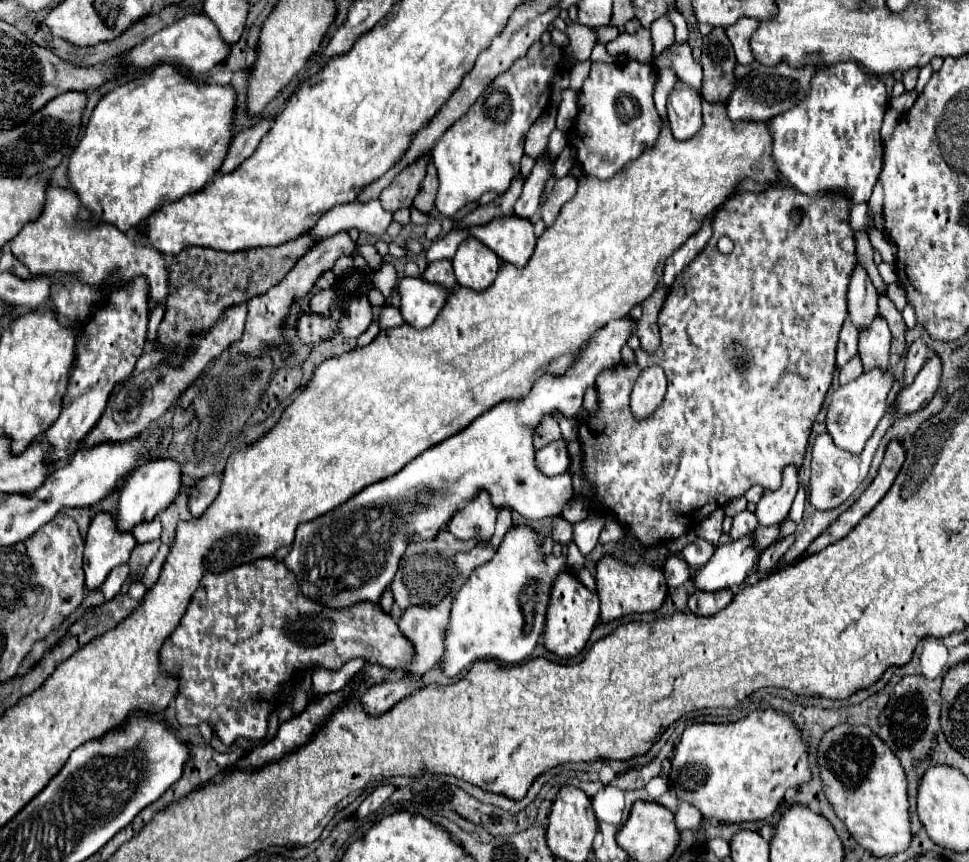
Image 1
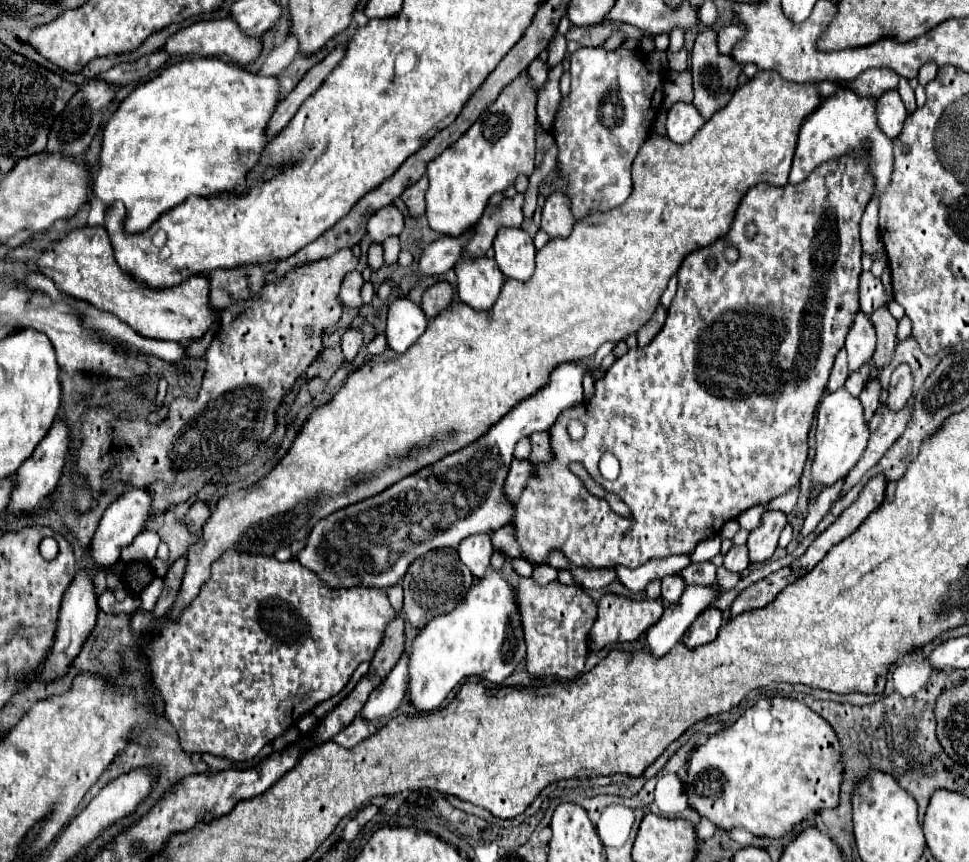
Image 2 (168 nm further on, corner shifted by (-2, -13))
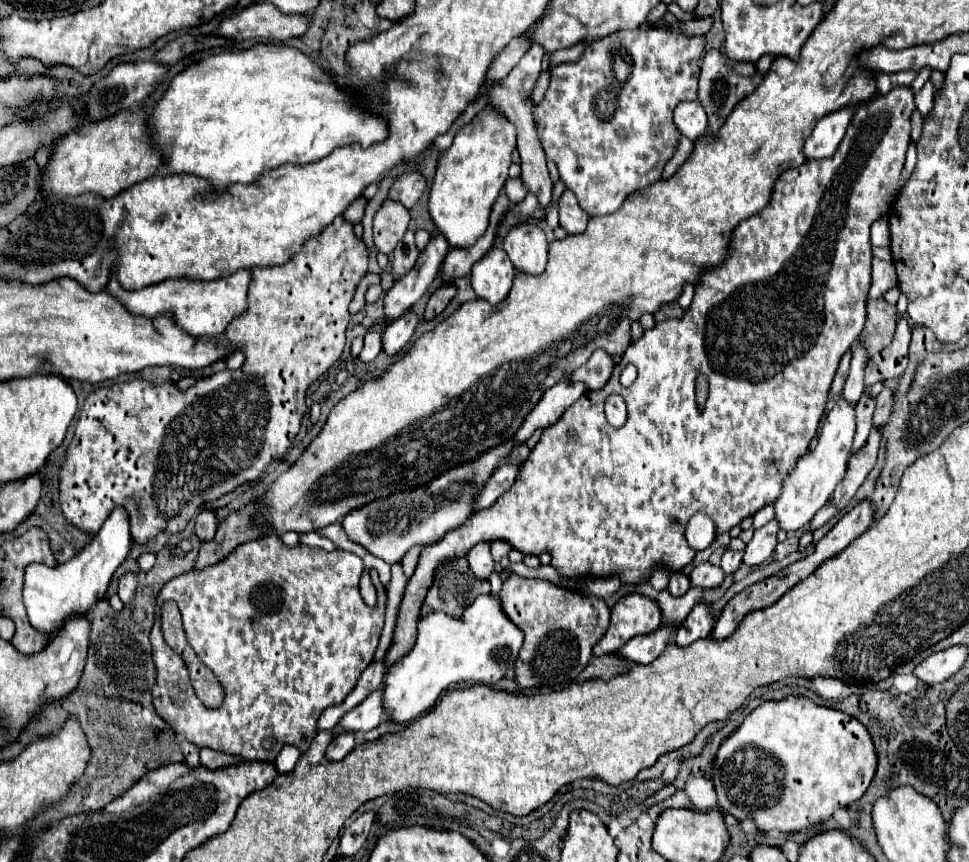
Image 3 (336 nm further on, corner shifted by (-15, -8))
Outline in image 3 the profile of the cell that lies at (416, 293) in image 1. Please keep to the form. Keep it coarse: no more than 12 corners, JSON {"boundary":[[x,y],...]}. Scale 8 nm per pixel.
{"boundary":[[417,316],[391,320],[381,334],[383,352],[395,356],[411,340]]}

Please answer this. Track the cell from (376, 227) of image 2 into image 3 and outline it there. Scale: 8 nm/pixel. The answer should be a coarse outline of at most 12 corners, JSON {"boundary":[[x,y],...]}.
{"boundary":[[385,200],[373,218],[373,242],[391,254],[407,232],[409,210]]}

